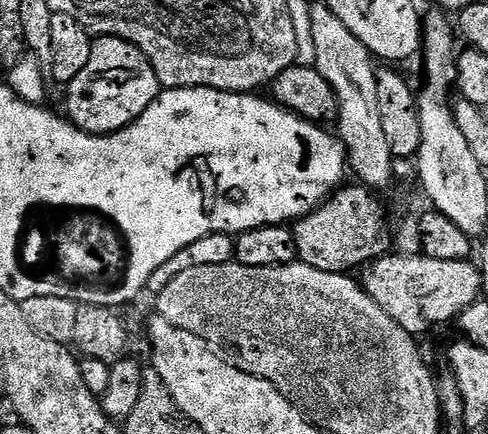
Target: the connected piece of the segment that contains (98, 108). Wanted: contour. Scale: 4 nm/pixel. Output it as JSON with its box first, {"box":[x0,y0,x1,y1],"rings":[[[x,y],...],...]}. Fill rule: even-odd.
{"box":[67,35,162,135],"rings":[[[101,35],[93,42],[90,49],[90,61],[82,68],[82,73],[74,77],[72,83],[67,84],[68,111],[67,118],[76,126],[90,135],[109,135],[112,131],[121,131],[126,125],[130,125],[142,113],[146,113],[148,106],[160,96],[162,88],[150,61],[133,43],[125,39],[119,39],[117,35]]]}

